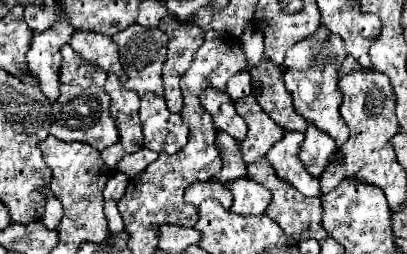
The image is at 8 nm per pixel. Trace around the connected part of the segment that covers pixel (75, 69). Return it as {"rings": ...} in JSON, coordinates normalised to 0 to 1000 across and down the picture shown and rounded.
{"rings":[[[172,173],[152,181],[152,252],[147,252],[147,323],[152,331],[177,331],[177,339],[246,339],[256,346],[260,323],[260,283],[211,236],[201,236]]]}

